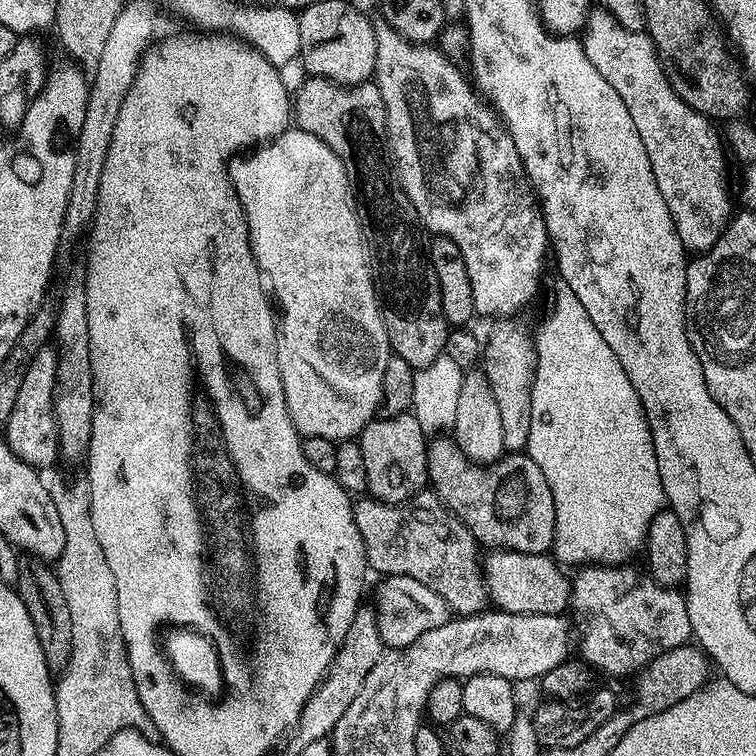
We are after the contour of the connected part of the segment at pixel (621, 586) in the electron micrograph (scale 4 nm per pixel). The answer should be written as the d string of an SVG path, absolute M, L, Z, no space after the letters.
M593 564L591 566L584 566L579 569L580 572L575 577L574 575L570 580L570 616L571 623L574 625L574 632L580 635L580 654L579 659L583 661L589 669L597 668L600 672L605 672L608 676L628 676L639 674L644 671L652 660L657 660L659 656L666 654L680 648L682 645L689 643L693 639L692 627L690 626L690 614L688 613L688 602L683 591L676 588L667 588L665 584L659 584L657 580L653 580L651 576L640 572L636 568L628 568L629 566L605 566L602 564Z

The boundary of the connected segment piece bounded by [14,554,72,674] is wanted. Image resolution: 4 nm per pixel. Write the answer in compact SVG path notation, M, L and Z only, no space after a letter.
M21 555L14 587L26 606L26 614L30 614L30 622L34 622L34 630L38 634L38 642L42 642L42 654L46 654L48 667L53 673L63 672L72 653L70 606L66 606L66 594L62 594L62 582L56 577L55 567L38 556Z

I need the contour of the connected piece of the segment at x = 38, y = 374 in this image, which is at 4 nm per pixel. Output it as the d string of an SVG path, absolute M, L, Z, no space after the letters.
M49 346L38 350L38 354L34 354L34 362L24 376L22 390L18 390L18 402L14 402L14 410L6 421L6 427L8 427L6 439L10 450L14 450L14 454L18 454L18 458L22 458L22 462L26 462L37 470L45 470L44 468L50 467L55 460L61 459L60 427L56 424L56 371L58 364L58 352L55 347Z

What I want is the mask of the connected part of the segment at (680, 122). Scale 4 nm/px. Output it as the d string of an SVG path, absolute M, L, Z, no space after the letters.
M593 10L588 14L588 21L582 29L582 43L586 50L586 58L594 65L594 70L618 90L618 98L626 102L626 110L630 110L630 118L634 118L634 130L638 130L638 138L642 138L642 146L646 146L646 154L650 154L650 166L654 170L654 182L658 182L658 190L662 198L666 198L666 206L676 223L678 238L682 238L685 249L689 253L709 252L724 233L734 207L728 201L728 180L724 177L724 160L720 157L722 136L714 129L713 121L696 112L670 86L666 74L662 70L660 60L652 45L647 31L635 32L626 30L610 13Z

